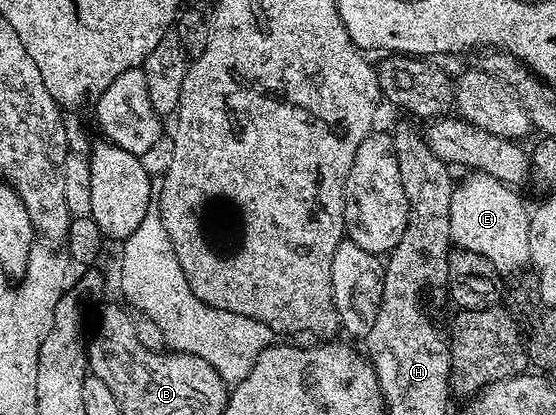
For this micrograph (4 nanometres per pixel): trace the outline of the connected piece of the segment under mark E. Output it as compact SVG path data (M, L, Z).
M474 173L467 181L459 180L454 186L450 204L450 239L457 248L476 251L489 259L530 260L530 213L526 205L517 197L515 190L502 181L492 179L486 173Z

